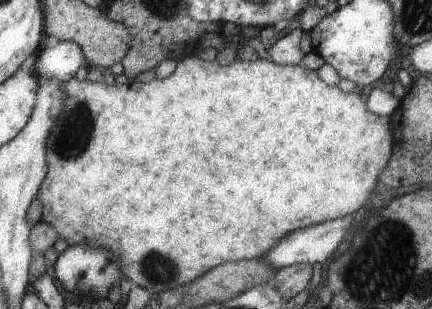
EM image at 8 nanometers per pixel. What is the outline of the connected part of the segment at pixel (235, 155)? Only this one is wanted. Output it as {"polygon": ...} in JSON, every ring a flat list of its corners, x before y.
{"polygon":[[186,56,178,62,173,74,165,79,155,78,149,83,133,80,126,85,107,85,72,78,63,82,63,95,63,111,53,123,46,142,49,170,37,196,43,205,41,221,51,225,57,231,57,237,63,239,69,247,85,245,109,249,119,259,125,280,152,293,190,283,223,263,259,259,295,229,302,230,309,225,317,225,319,221,357,213,357,209,369,199,369,193,377,185,379,173,386,169,393,155,395,135,390,116,370,112,359,93,343,93,338,86,326,84,315,70,300,65,277,64,270,59,235,59,229,65,222,66,198,57]]}

